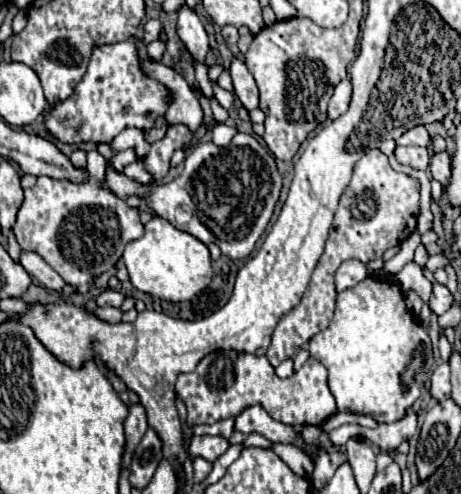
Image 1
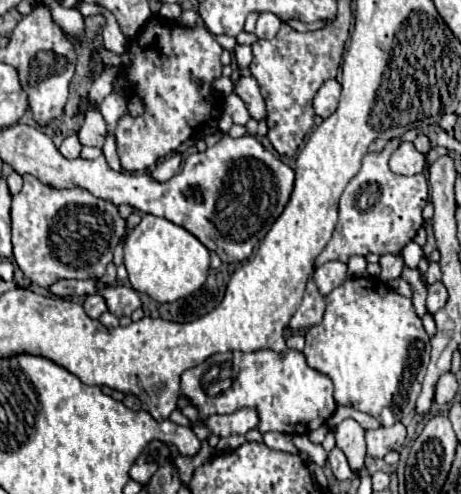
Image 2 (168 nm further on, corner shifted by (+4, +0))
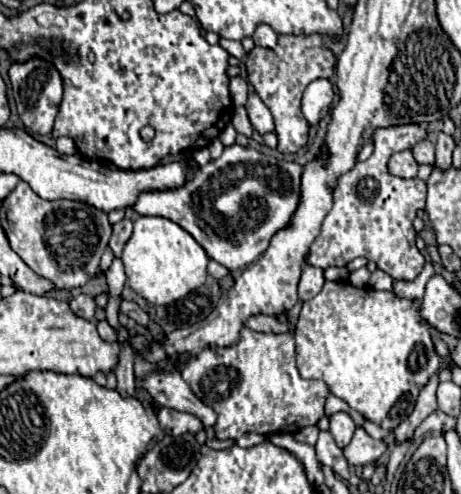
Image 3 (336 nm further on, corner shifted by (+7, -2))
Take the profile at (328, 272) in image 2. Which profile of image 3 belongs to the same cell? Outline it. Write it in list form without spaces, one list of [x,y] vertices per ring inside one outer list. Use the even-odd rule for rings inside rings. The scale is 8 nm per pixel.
[[[306,264],[302,270],[302,276],[300,276],[300,282],[298,282],[298,298],[302,302],[314,298],[320,292],[322,284],[324,284],[322,268],[314,268],[314,266]]]

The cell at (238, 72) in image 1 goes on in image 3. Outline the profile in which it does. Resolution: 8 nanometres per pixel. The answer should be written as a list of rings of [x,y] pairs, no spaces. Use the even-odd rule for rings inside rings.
[[[256,92],[248,94],[248,102],[246,102],[246,112],[248,118],[252,122],[252,126],[264,136],[268,132],[274,132],[274,120],[270,110],[264,106],[264,102],[260,100],[260,96],[256,96]]]

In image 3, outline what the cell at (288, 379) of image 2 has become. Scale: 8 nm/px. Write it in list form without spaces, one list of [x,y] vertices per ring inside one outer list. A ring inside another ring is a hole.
[[[242,328],[240,338],[232,346],[214,346],[202,350],[182,368],[182,378],[190,384],[192,392],[210,408],[214,408],[216,420],[216,438],[218,440],[238,440],[246,432],[256,434],[294,434],[302,426],[318,424],[324,416],[324,400],[328,386],[322,380],[306,380],[298,374],[294,362],[294,332],[254,332]]]

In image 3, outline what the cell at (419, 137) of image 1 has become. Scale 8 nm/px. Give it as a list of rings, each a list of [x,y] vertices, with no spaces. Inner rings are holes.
[[[422,140],[420,144],[416,144],[416,148],[412,148],[412,154],[414,154],[418,164],[430,164],[430,166],[434,166],[436,156],[434,156],[434,144],[430,140]]]

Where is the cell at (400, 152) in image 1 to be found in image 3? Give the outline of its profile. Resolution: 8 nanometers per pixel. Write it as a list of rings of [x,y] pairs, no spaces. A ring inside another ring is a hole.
[[[404,150],[404,152],[394,154],[388,162],[388,172],[394,176],[400,176],[400,178],[414,178],[418,172],[418,164],[416,164],[412,152]]]

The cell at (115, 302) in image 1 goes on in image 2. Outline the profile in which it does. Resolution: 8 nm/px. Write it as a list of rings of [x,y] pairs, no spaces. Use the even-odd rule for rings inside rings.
[[[91,294],[91,296],[87,296],[83,308],[85,308],[85,312],[87,312],[91,318],[99,318],[103,312],[107,312],[107,304],[105,304],[105,298],[103,298],[101,294]]]

